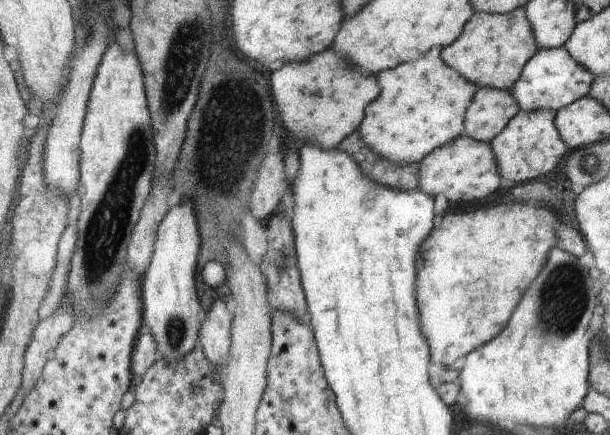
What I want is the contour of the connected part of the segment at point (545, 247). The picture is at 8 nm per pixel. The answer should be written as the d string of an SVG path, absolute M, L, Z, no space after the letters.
M537 202L498 204L474 212L446 212L438 232L426 244L426 256L422 256L422 320L426 320L425 340L435 364L450 367L460 354L469 355L500 334L524 291L540 274L549 252L556 246L558 226L552 210Z

